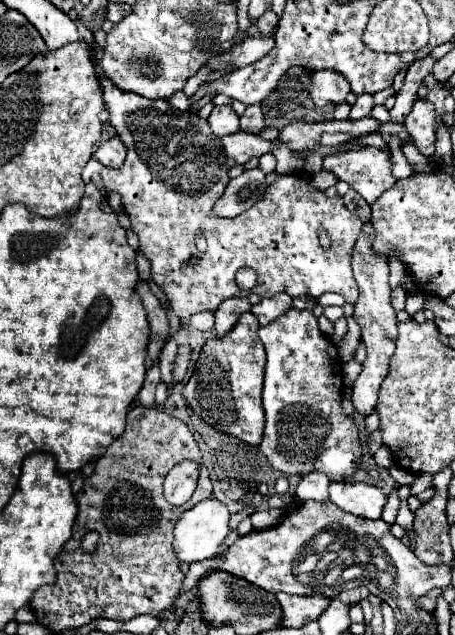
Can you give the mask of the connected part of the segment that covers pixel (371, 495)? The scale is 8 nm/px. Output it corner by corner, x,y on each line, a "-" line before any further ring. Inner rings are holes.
331,482
329,500
341,510
361,518
381,518
387,496
381,488
365,482

